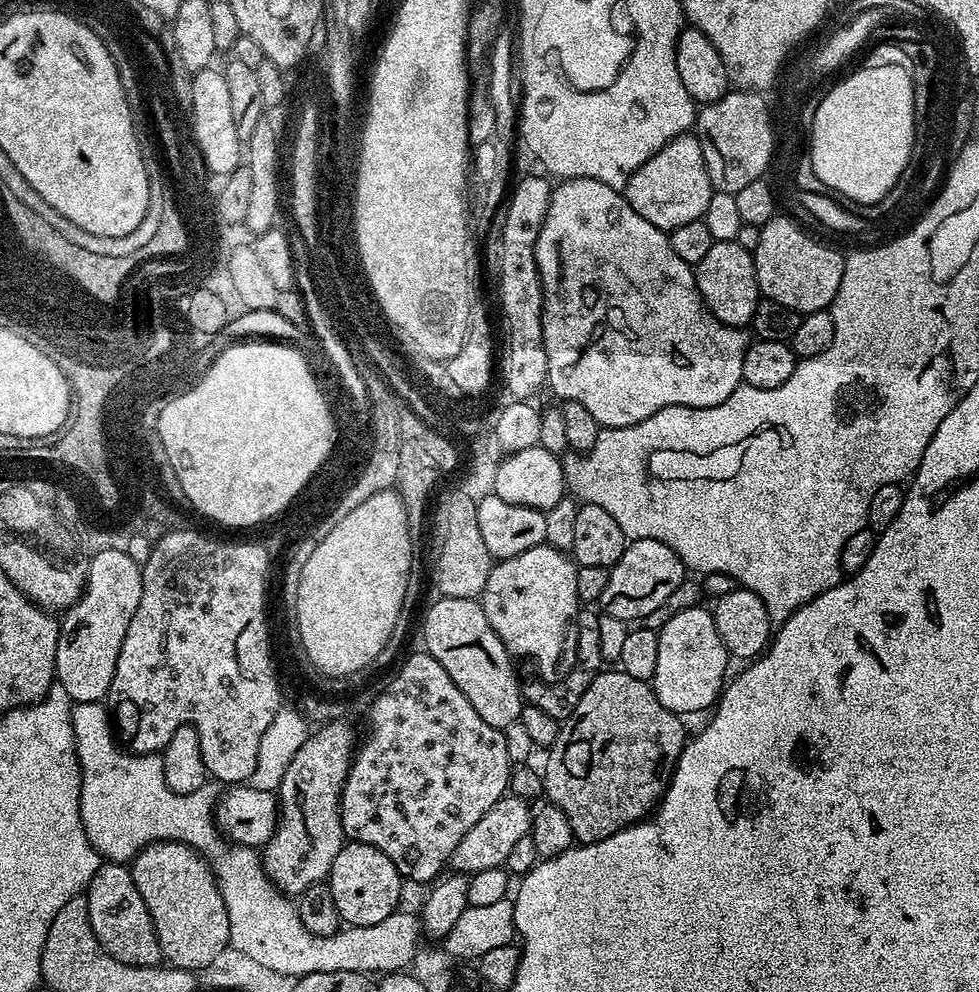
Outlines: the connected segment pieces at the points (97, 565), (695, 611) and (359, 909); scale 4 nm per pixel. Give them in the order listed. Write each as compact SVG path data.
M106 549L96 552L89 562L83 592L76 599L76 603L63 613L56 651L56 680L75 703L100 702L108 695L110 682L114 678L114 666L118 666L118 650L122 650L122 638L126 638L130 618L134 618L138 602L142 602L140 570L141 565L136 564L134 558L130 558L127 550Z
M684 608L681 612L674 613L664 625L659 626L658 633L658 662L650 681L658 702L662 702L666 710L677 714L704 711L707 713L720 699L720 693L729 675L728 663L730 663L726 646L718 634L715 615L709 609L707 612L704 608Z
M345 843L338 858L334 858L326 883L334 894L334 906L338 906L338 914L345 925L353 928L374 926L397 911L402 885L400 871L382 850L369 844Z

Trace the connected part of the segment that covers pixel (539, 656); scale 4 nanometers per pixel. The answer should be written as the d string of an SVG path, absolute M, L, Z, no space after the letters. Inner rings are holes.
M545 542L534 546L534 550L525 550L514 558L506 558L493 563L490 578L486 578L486 590L480 597L480 605L484 607L486 622L494 626L494 634L502 638L509 653L513 657L525 656L536 663L539 679L557 684L576 663L576 633L574 625L576 617L582 611L582 602L578 598L578 582L576 581L577 565L571 555L561 549L553 548Z

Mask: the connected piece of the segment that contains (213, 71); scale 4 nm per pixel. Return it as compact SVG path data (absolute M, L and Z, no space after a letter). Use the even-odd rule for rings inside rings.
M219 67L201 68L191 73L193 99L192 134L196 145L200 148L205 166L211 173L227 178L242 164L242 141L238 138L238 130L234 122L234 110L230 107L230 90L226 86L226 78Z

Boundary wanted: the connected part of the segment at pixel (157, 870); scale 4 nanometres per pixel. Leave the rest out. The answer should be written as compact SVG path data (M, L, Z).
M175 842L148 844L136 855L136 859L131 861L130 871L134 886L138 886L138 894L142 894L142 902L146 902L146 910L156 931L161 957L171 967L185 968L188 972L197 973L200 968L209 966L224 948L229 947L230 918L216 886L213 869L201 853Z

